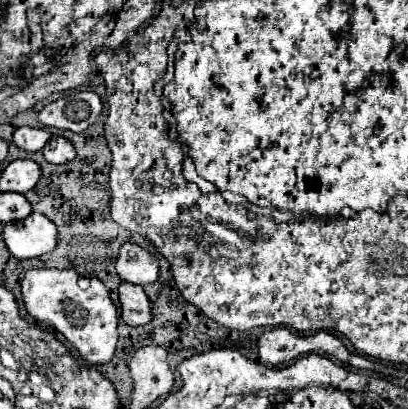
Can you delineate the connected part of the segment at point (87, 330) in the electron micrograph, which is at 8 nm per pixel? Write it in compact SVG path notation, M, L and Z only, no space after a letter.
M30 268L22 280L22 296L28 314L42 324L54 326L92 366L110 362L118 342L118 310L98 278L86 278L74 270Z

